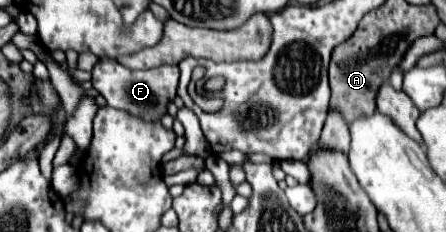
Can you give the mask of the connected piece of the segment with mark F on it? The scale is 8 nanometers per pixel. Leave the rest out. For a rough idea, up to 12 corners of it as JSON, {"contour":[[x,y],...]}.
{"contour":[[115,59],[93,67],[109,107],[159,121],[175,99],[177,65],[131,71]]}

